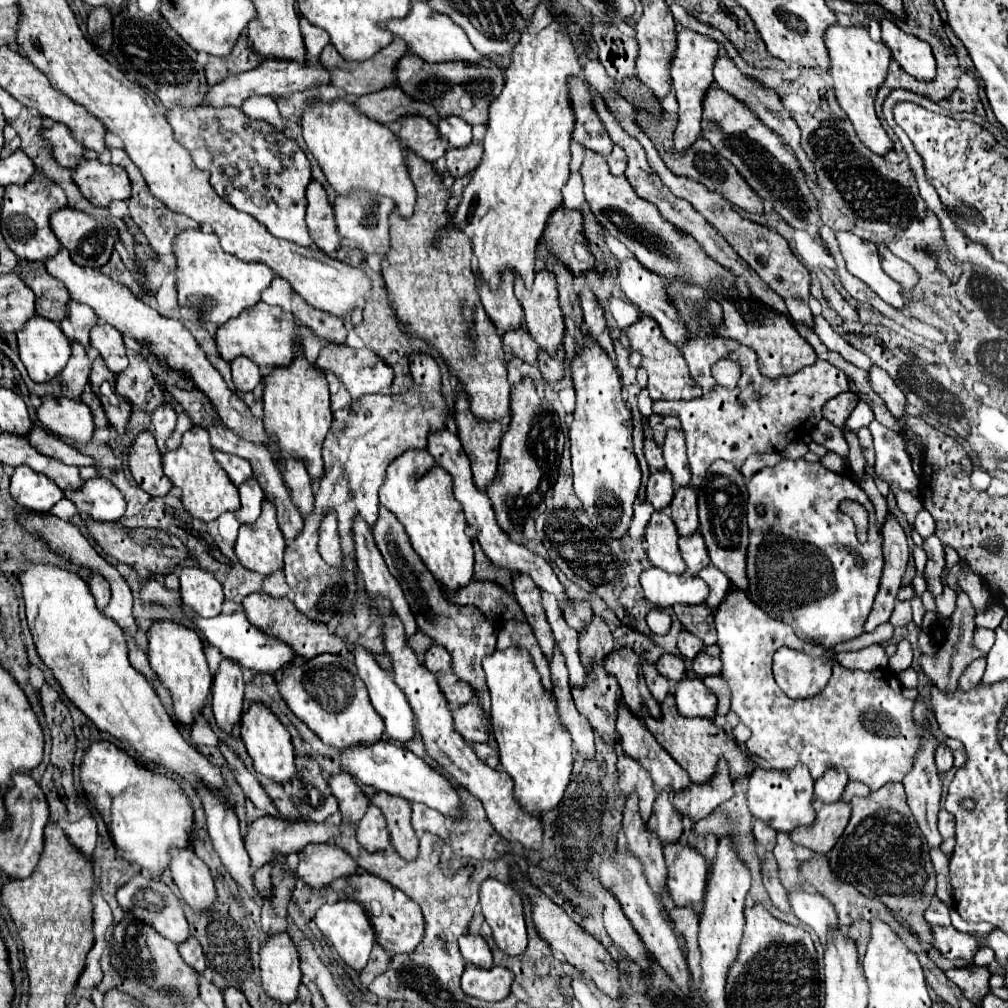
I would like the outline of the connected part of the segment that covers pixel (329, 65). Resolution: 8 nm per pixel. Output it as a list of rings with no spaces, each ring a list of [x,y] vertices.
[[[394,39],[388,47],[384,47],[382,51],[378,51],[372,59],[366,59],[366,61],[360,61],[360,63],[348,63],[340,57],[340,53],[332,47],[332,45],[326,45],[322,55],[320,55],[320,63],[330,71],[332,75],[332,85],[334,87],[340,87],[344,89],[348,95],[366,95],[366,93],[374,93],[374,91],[380,91],[380,89],[386,89],[386,87],[392,87],[396,83],[396,65],[398,61],[408,53],[408,45],[402,41],[402,39]]]

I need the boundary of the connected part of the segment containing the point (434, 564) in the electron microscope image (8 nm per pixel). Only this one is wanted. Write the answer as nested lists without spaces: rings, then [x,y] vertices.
[[[398,457],[386,471],[386,479],[380,487],[380,503],[390,509],[404,525],[412,549],[420,555],[434,579],[446,591],[458,591],[472,581],[474,575],[474,551],[472,541],[464,533],[466,519],[460,503],[452,493],[452,477],[446,469],[434,465],[426,475],[412,481],[412,475],[402,467]]]

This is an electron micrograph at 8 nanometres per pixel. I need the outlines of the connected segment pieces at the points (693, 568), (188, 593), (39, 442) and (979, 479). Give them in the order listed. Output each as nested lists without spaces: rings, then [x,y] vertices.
[[[694,531],[690,537],[680,537],[680,553],[686,561],[688,573],[696,575],[700,569],[708,565],[708,549],[704,547],[704,539],[700,531]]]
[[[184,567],[180,571],[180,593],[188,609],[200,617],[216,617],[222,611],[224,591],[220,581],[200,567]]]
[[[32,427],[30,435],[28,435],[28,441],[32,443],[32,447],[36,447],[40,453],[48,455],[48,457],[54,457],[66,465],[76,465],[76,467],[82,467],[82,465],[90,465],[90,467],[96,467],[96,461],[88,455],[82,455],[76,447],[64,443],[60,437],[52,435],[50,431],[42,429],[42,427]]]
[[[974,469],[972,471],[972,485],[978,489],[978,491],[986,491],[988,489],[988,485],[990,485],[990,475],[986,473],[986,471],[982,471],[982,469]]]

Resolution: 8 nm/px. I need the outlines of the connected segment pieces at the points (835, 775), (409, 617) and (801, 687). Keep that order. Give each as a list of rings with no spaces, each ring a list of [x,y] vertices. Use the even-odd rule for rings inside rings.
[[[832,767],[820,779],[816,779],[814,795],[824,803],[834,803],[840,799],[846,783],[848,783],[846,771],[840,771],[840,767]]]
[[[354,519],[352,525],[354,535],[354,549],[356,549],[356,563],[364,577],[364,585],[368,589],[370,597],[386,597],[392,601],[392,607],[396,615],[402,619],[406,637],[412,637],[416,633],[416,621],[408,607],[408,601],[404,597],[404,591],[400,591],[400,583],[390,575],[376,543],[372,537],[372,529],[362,523],[362,519]]]
[[[792,649],[774,653],[774,679],[790,699],[808,699],[822,691],[832,673],[832,663],[822,657],[808,657]]]

